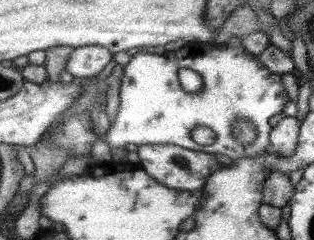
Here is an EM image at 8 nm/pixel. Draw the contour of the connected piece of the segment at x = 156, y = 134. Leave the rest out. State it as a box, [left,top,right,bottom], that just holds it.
[107,46,289,160]

